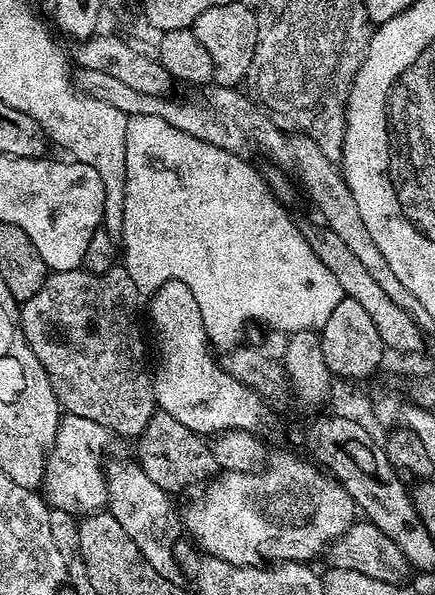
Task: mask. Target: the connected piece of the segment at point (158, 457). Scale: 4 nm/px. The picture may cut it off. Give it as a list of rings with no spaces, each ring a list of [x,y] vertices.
[[[156,410],[155,416],[145,425],[145,429],[137,437],[139,443],[139,468],[149,477],[149,481],[157,481],[161,489],[168,493],[183,491],[194,483],[203,485],[220,470],[220,465],[211,451],[210,442],[204,436],[195,435],[193,429],[185,429],[181,421],[169,417],[169,413]]]

